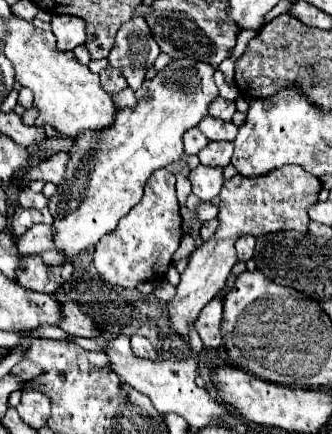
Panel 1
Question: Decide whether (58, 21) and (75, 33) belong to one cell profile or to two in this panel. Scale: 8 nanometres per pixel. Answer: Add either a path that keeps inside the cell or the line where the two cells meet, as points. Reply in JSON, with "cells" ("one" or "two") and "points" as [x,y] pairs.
{"cells":"one","points":[[65,30]]}

